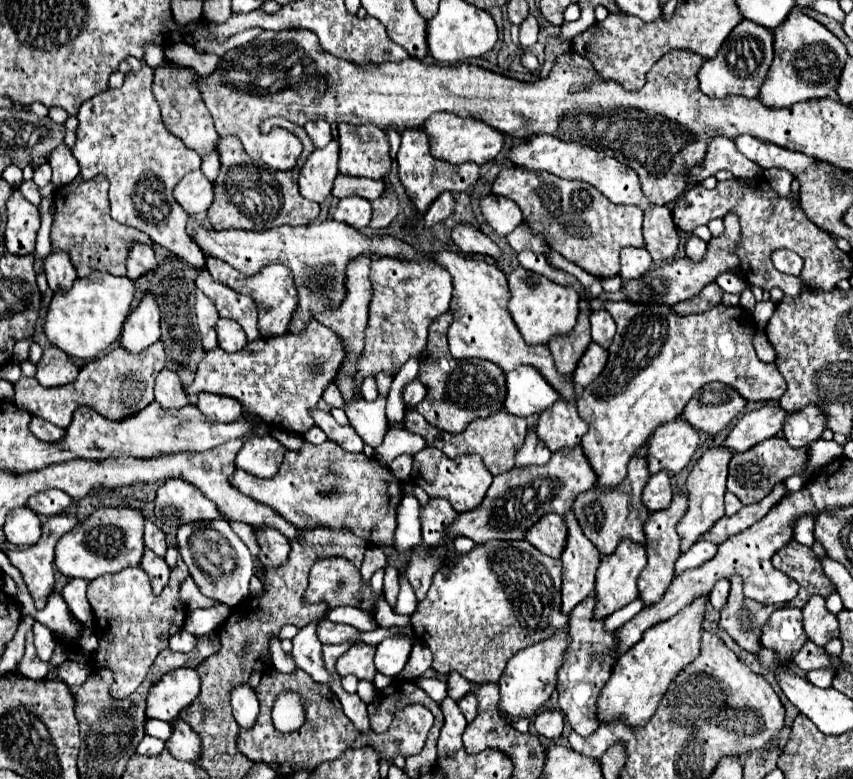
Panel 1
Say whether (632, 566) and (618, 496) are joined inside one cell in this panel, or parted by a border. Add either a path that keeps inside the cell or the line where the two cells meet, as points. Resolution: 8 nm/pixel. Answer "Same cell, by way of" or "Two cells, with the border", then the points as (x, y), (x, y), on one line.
Two cells, with the border (601, 555), (612, 555), (612, 552), (616, 550), (622, 538), (630, 539), (634, 542), (639, 542), (640, 544), (644, 545)

